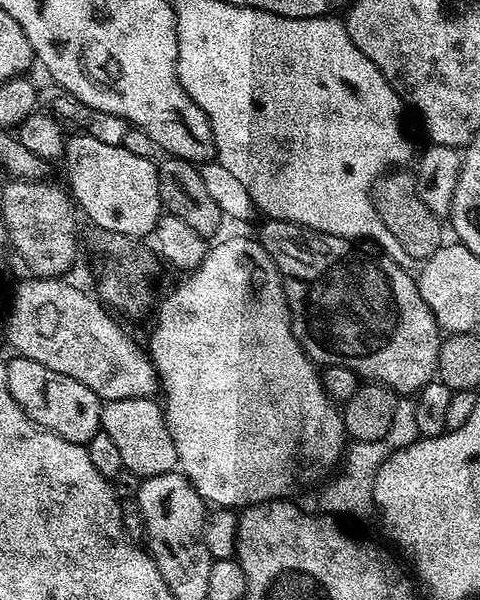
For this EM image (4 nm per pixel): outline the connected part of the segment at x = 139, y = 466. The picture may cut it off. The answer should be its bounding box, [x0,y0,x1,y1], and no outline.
[101,396,178,478]

